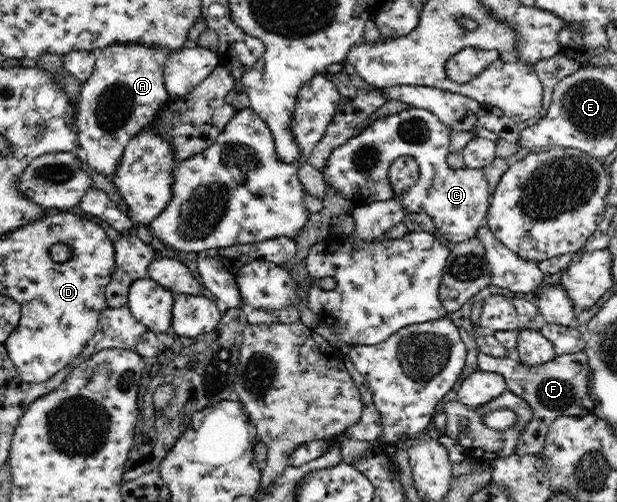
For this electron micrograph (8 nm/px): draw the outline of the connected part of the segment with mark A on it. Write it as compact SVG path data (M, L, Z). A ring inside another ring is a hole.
M113 44L102 49L93 49L97 62L92 75L82 84L77 106L77 138L85 164L99 174L111 178L117 168L127 143L137 133L153 122L155 116L164 108L169 96L164 85L164 66L172 52L161 48L146 48L137 44Z

